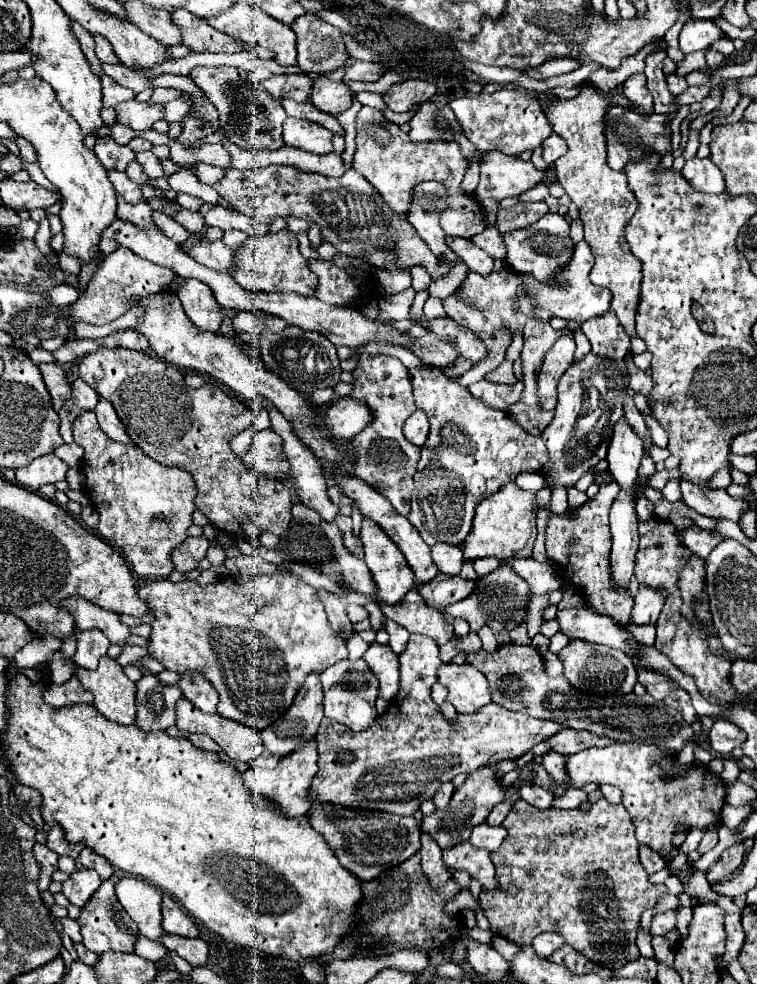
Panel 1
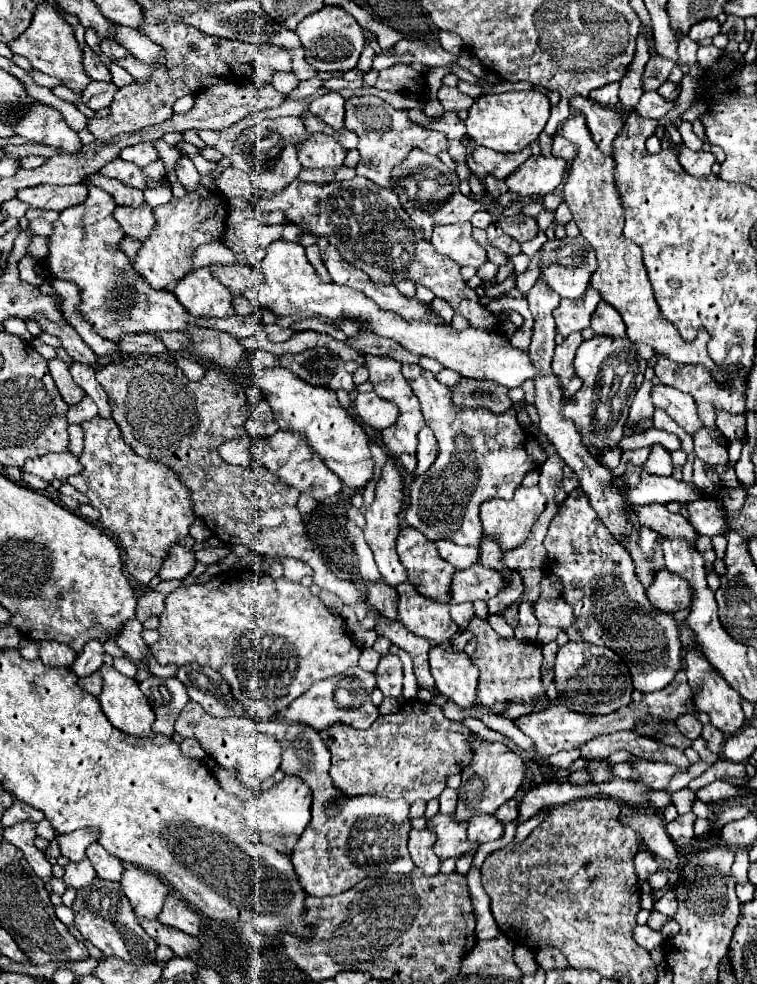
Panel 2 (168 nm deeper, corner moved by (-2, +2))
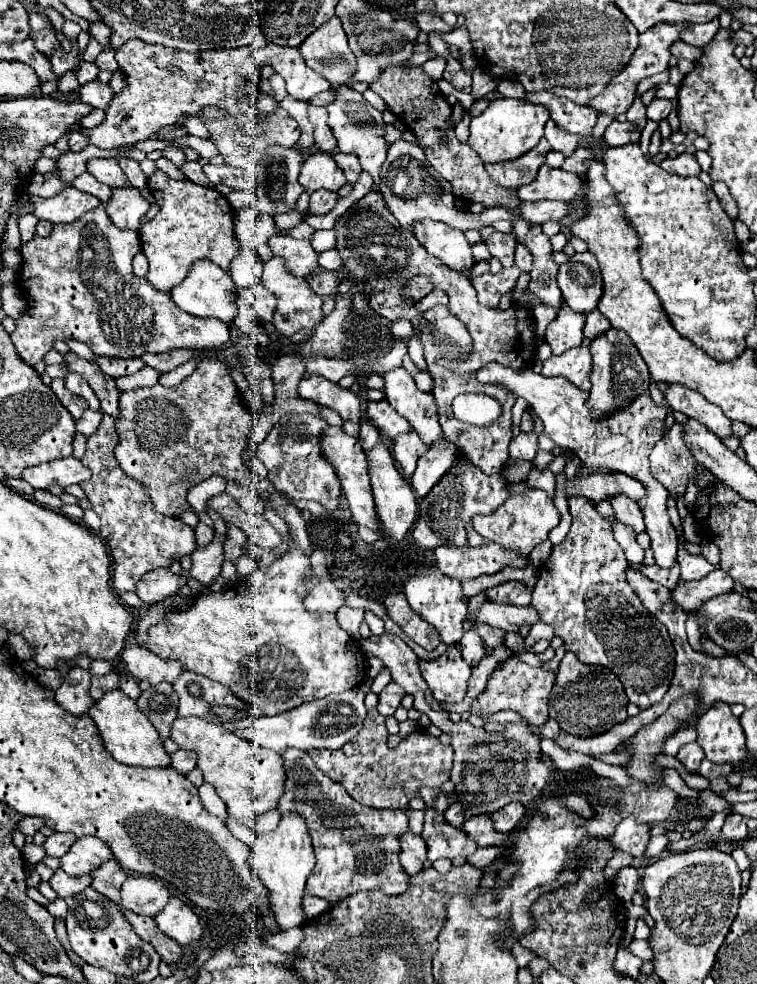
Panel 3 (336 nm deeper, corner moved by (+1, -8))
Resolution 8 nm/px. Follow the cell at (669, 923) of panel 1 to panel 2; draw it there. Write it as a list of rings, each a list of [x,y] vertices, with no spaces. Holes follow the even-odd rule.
[[[636,926],[634,928],[634,940],[636,940],[636,944],[640,944],[644,950],[652,950],[652,948],[656,948],[656,946],[660,946],[662,942],[664,942],[664,938],[662,938],[662,934],[660,932],[654,932],[652,928],[648,928],[648,926]]]

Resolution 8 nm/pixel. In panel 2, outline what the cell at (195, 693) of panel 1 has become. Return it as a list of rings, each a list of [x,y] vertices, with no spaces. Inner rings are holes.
[[[186,664],[178,668],[176,676],[186,686],[190,700],[198,702],[210,716],[248,716],[248,710],[232,696],[228,682],[216,670]]]

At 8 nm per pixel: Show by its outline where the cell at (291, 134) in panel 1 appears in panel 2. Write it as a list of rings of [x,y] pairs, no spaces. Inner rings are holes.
[[[312,134],[300,148],[298,148],[298,160],[304,168],[336,168],[342,166],[346,158],[346,148],[324,134]]]

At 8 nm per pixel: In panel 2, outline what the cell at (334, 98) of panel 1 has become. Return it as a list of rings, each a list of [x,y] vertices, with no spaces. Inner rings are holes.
[[[336,92],[316,98],[310,104],[310,112],[324,120],[334,130],[340,130],[344,126],[344,98]]]

